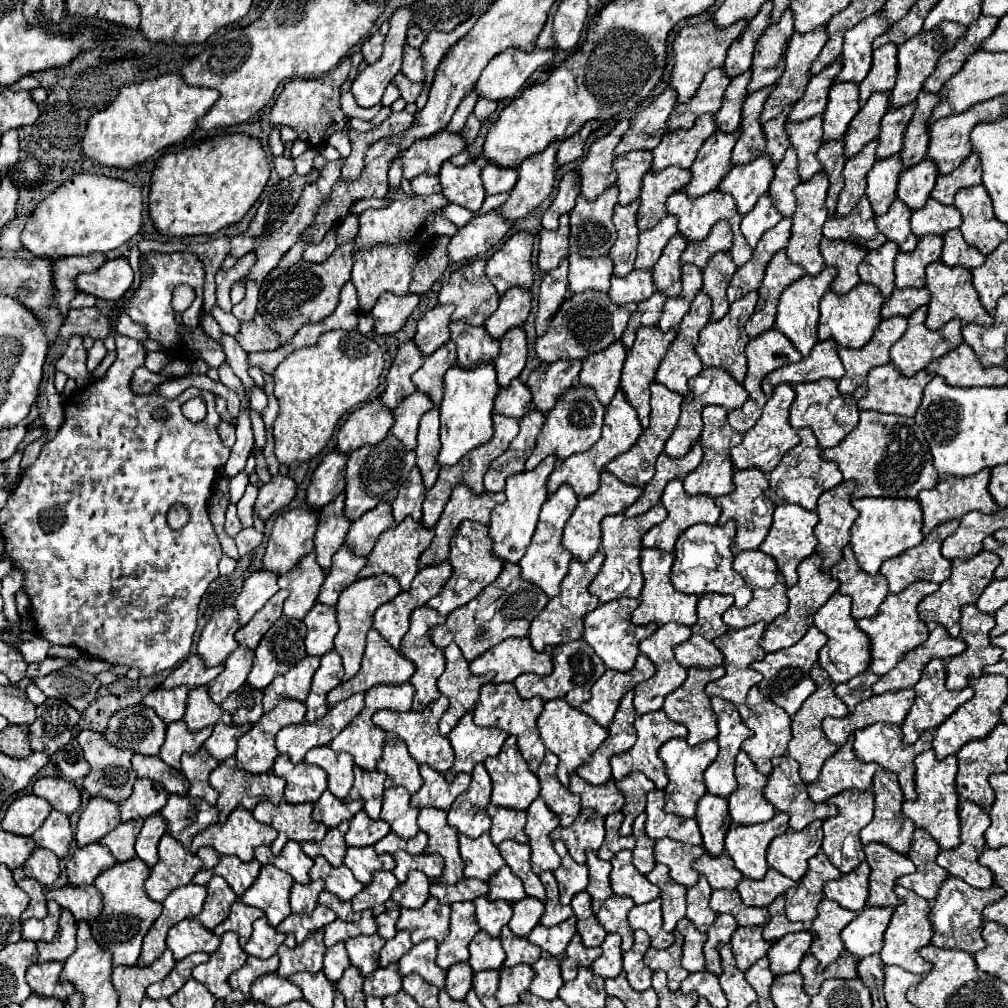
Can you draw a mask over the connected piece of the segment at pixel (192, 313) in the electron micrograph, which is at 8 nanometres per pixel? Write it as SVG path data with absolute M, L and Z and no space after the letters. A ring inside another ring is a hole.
M189 253L145 255L143 261L149 263L149 265L153 265L153 271L145 273L141 287L135 291L135 295L133 295L133 299L127 303L125 311L127 311L127 315L129 315L133 321L137 321L137 323L141 323L141 325L147 327L151 339L159 341L165 349L175 351L175 349L179 347L179 333L177 333L177 331L179 331L179 321L181 321L181 325L185 325L185 327L197 327L197 325L199 325L201 307L203 307L203 273L205 273L205 271L203 271L203 265L201 265L201 261L199 261L195 255L189 255ZM181 283L191 285L191 287L195 289L195 293L197 293L197 299L195 299L193 305L191 305L187 311L183 311L181 317L179 317L179 315L173 311L173 307L171 307L171 297L173 297L173 289L175 289L177 285L181 285Z

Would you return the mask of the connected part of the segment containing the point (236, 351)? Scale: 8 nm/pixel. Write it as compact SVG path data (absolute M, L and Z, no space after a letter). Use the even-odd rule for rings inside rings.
M225 333L221 335L221 345L223 345L223 351L225 351L225 355L227 355L227 361L229 361L231 369L233 369L235 375L243 381L245 391L249 393L249 389L253 387L253 379L247 375L247 369L249 369L249 365L247 365L247 353L241 351L241 347L239 347L237 341L235 341L235 337L225 335Z

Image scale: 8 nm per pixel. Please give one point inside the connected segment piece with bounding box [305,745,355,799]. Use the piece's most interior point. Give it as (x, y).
(339, 766)

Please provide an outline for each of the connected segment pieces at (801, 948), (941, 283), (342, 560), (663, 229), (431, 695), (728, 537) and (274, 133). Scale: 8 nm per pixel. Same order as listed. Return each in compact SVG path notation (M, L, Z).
M809 931L789 933L783 939L779 939L767 953L771 971L775 975L785 975L785 973L797 971L803 957L809 953L811 941L813 941L813 937Z
M935 261L927 267L927 283L925 287L931 291L931 301L929 301L929 313L927 313L927 327L929 329L941 329L945 323L951 319L961 319L963 323L975 323L983 327L993 325L993 317L985 311L985 307L979 303L979 295L973 287L971 281L971 271L967 267L949 267L943 261Z
M343 545L333 557L333 567L325 577L317 603L335 605L341 591L347 589L353 581L357 581L357 575L365 567L365 563L367 563L367 557L359 557L347 545Z
M667 215L653 229L641 231L639 235L639 255L635 259L635 269L653 269L661 257L667 241L677 233L677 217Z
M427 605L417 607L417 609L411 613L411 627L409 627L407 635L405 635L403 641L401 641L401 649L399 649L399 651L401 651L407 659L411 659L413 665L415 665L415 673L413 673L413 677L409 679L409 683L411 683L413 689L415 689L413 707L411 707L413 711L423 711L429 703L433 703L433 701L441 695L439 689L437 689L437 679L439 679L439 675L441 675L443 669L445 669L445 657L443 657L443 651L437 649L437 647L433 645L433 641L431 641L431 629L437 627L437 625L441 625L441 623L445 623L445 617L439 615L435 609L431 609L431 607L427 607Z
M727 521L725 525L693 525L681 533L675 543L675 563L671 569L671 583L681 593L727 593L735 597L735 607L745 607L751 601L751 589L745 585L745 579L733 569L733 553L731 543L735 539L735 521Z
M275 127L269 133L269 149L271 149L273 157L279 157L283 153L283 149L285 149L285 145L281 141L281 135L279 135L279 129L275 129Z

